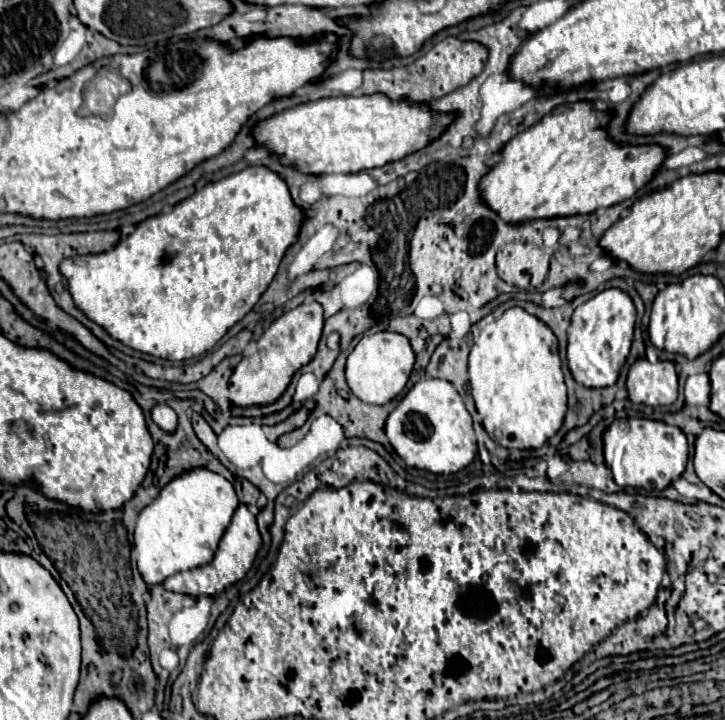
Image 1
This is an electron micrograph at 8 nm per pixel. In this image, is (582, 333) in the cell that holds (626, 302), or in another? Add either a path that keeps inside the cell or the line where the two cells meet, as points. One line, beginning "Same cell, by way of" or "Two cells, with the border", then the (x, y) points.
Same cell, by way of (608, 297), (592, 314), (586, 331)

